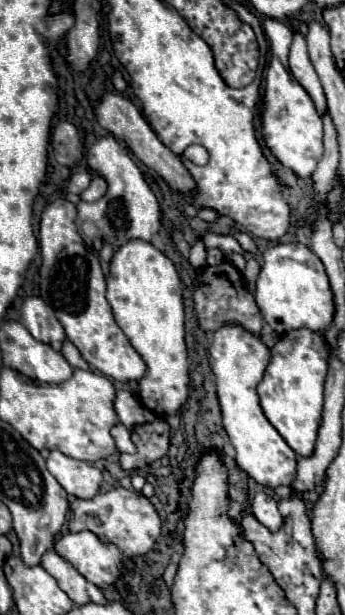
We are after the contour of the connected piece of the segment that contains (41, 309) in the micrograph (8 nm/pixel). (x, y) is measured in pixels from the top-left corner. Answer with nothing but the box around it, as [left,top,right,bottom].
[21,297,65,351]

